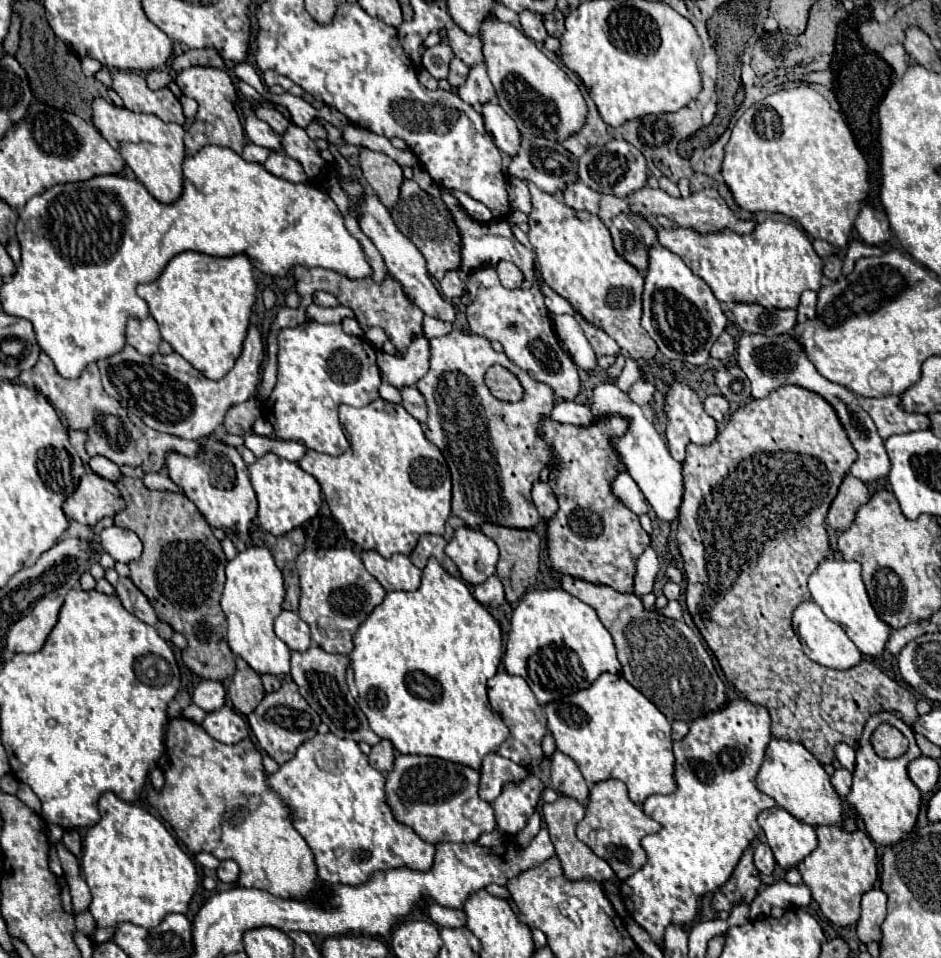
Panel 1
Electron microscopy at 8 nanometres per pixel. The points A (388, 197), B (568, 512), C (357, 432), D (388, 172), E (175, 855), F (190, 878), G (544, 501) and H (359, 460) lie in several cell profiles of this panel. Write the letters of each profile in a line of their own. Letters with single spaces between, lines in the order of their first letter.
A D
B
C H
E F
G

